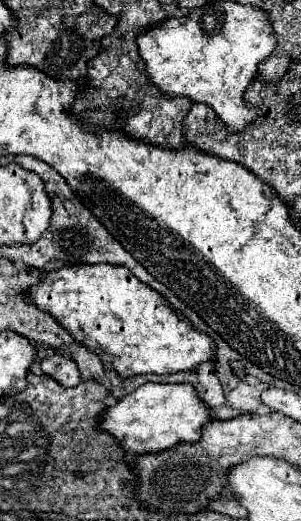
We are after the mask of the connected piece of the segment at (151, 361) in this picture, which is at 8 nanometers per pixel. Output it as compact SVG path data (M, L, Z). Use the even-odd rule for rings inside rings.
M100 263L100 265L70 265L70 267L62 267L62 269L54 269L54 271L48 271L42 279L40 279L40 285L36 285L36 289L32 289L32 301L36 301L36 305L40 305L40 309L44 309L44 313L52 313L56 317L56 321L60 321L60 325L64 325L64 329L70 331L72 339L74 341L80 341L80 345L84 345L86 349L94 349L94 353L98 353L100 361L106 365L110 363L110 369L114 369L120 377L128 379L132 375L140 375L140 373L178 373L178 371L192 371L198 363L202 361L212 361L214 359L214 341L196 331L192 327L192 323L188 323L188 319L172 309L164 297L160 293L156 293L152 287L144 285L142 281L138 281L126 267L114 267L114 265L106 265L106 263Z

